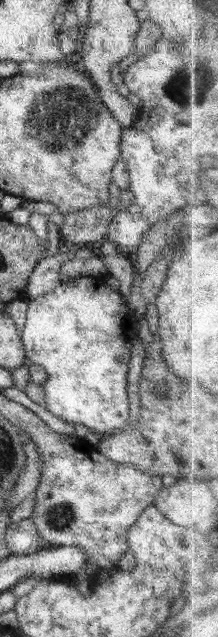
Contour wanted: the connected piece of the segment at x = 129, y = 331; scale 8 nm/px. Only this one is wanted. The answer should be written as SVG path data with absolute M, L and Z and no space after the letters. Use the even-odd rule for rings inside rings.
M102 275L61 281L51 293L27 300L27 320L20 331L26 357L44 368L48 374L43 385L45 408L56 418L70 425L82 424L100 436L114 436L126 428L130 412L127 396L128 362L138 339L138 319Z

